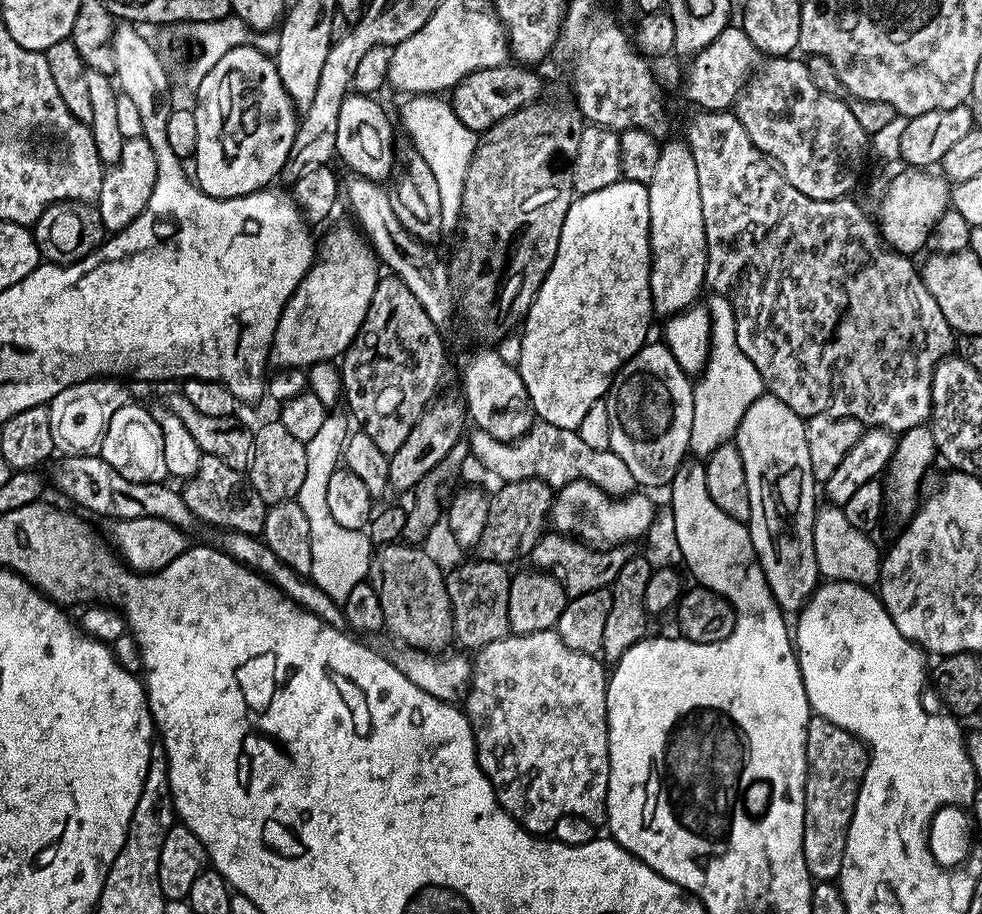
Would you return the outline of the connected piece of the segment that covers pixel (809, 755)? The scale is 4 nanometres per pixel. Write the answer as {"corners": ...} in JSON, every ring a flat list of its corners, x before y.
{"corners":[[819,718,809,719,806,734,806,758,808,777,804,791,804,829,802,850,806,858,806,870,813,881,835,881,842,870,842,858,846,850,846,834,858,790,868,765,868,749,854,734]]}

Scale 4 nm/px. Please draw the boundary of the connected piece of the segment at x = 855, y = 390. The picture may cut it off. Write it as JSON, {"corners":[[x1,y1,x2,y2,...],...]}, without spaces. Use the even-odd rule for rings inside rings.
{"corners":[[735,111,695,113,697,116,688,124,686,141,690,152,694,156,697,166,699,193,702,198,702,215,705,223,706,258,705,285,713,293,726,302,734,310,736,319,736,337,738,346,742,346,742,354,754,362,758,374,762,374,765,389,776,396,794,414,802,417,833,416,842,418,849,416,868,428,885,428,888,432,897,434,927,425,932,418,932,383,934,370,938,362,942,362,954,352,954,333,950,322,946,322,946,314,934,302,934,294,926,290,921,269,916,268,913,257,904,256,895,252,893,248,884,243,877,225,852,201,845,198,832,201,818,201,800,194,787,181,779,167,750,140,749,134,743,129,742,122,736,117]]}

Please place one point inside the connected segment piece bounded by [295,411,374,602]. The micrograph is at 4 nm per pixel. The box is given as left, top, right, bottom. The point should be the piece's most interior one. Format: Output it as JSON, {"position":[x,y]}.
{"position":[342,558]}

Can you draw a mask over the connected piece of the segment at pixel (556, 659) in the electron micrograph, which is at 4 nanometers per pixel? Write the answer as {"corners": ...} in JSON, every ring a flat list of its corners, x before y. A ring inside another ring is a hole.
{"corners":[[542,630,538,634,509,634,490,642,475,653,472,666,472,684,462,707,468,713,468,721,476,743,478,766,486,774,490,786,494,786,496,800,528,832,548,834,564,815,578,815,600,826,608,819,608,783,610,782,610,750,608,749,608,711,606,710,606,690,609,673,605,665,591,652,570,650,566,642,554,630]]}

